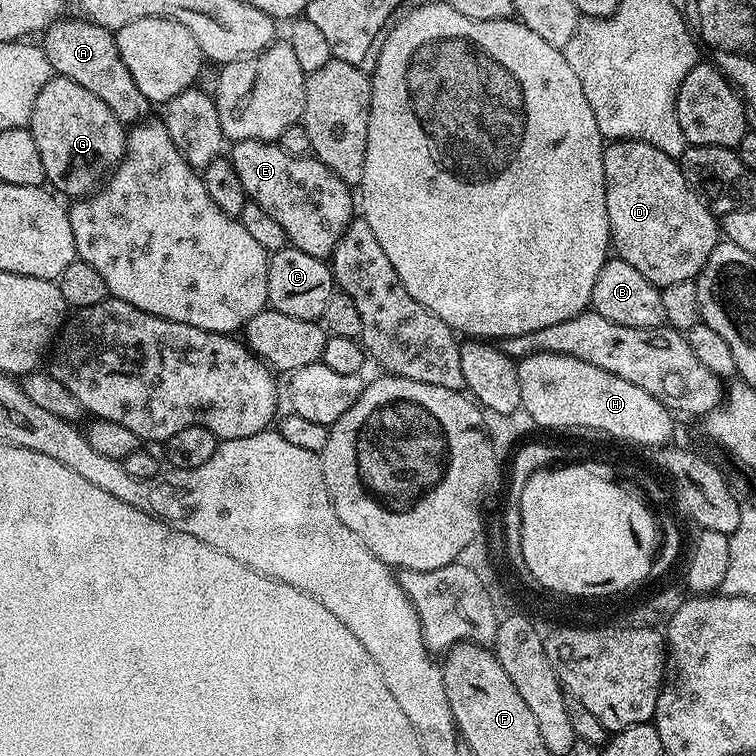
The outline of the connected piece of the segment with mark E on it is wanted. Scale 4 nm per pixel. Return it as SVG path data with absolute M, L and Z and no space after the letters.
M238 140L231 148L234 174L238 174L238 182L242 182L245 197L262 206L262 210L284 228L288 244L302 250L302 254L314 254L319 260L331 257L354 219L350 185L342 182L342 178L315 155L295 156L279 142Z

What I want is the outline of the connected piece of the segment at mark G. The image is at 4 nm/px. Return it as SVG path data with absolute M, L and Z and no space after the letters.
M53 75L52 79L46 82L46 86L38 90L38 98L34 98L34 106L26 127L38 146L45 181L49 185L57 184L68 198L84 198L95 193L101 181L124 158L125 125L113 114L110 106L102 102L102 98L90 94L90 90L78 86L78 82L70 82L70 78L65 76Z

